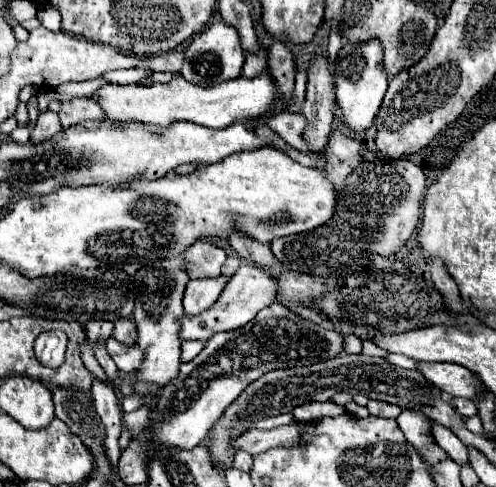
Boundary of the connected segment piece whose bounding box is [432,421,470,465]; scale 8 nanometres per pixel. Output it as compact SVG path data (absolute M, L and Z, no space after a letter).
M432 421L432 435L436 439L436 443L458 463L458 465L468 465L468 447L456 437L452 435L446 427L442 425L434 425Z

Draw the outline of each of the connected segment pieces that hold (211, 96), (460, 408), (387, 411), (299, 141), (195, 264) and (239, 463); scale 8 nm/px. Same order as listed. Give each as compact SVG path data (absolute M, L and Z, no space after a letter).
M264 71L252 79L246 77L236 77L232 81L200 87L194 83L188 83L180 75L176 75L174 81L160 85L108 85L102 91L94 95L94 99L102 105L106 111L108 121L140 121L140 123L152 123L158 127L166 127L174 121L190 121L196 125L204 125L210 129L226 129L234 121L252 121L260 117L270 117L276 113L276 107L282 105L284 111L288 111L294 103L296 97L292 95L290 99L282 99L280 89L274 81L274 77Z
M452 399L450 401L450 405L460 413L460 415L464 415L464 417L472 417L472 415L478 415L478 409L476 409L476 403L474 401L470 401L470 399Z
M368 401L366 407L368 407L370 415L376 415L376 417L388 417L388 419L398 417L398 413L402 411L398 405L390 405L390 403L384 403L384 401Z
M282 113L278 117L270 117L268 127L278 133L290 147L302 153L308 152L307 142L302 136L306 129L306 117L302 113Z
M196 241L184 257L190 261L190 277L220 277L226 263L226 251L208 241Z
M238 449L234 455L234 467L240 471L250 471L252 469L252 455L244 449Z

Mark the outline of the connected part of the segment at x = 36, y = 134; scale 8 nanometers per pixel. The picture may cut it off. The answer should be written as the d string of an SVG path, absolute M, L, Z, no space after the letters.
M50 109L42 111L38 121L36 121L36 127L32 131L32 143L46 141L48 137L54 137L60 131L62 131L62 125L60 125L60 119L58 119L58 113L54 113Z

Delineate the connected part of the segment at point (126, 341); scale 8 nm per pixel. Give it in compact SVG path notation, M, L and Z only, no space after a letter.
M118 319L116 325L114 325L114 333L112 333L114 339L118 339L118 343L126 345L126 347L132 347L134 341L136 341L136 329L134 329L134 323L132 319Z

